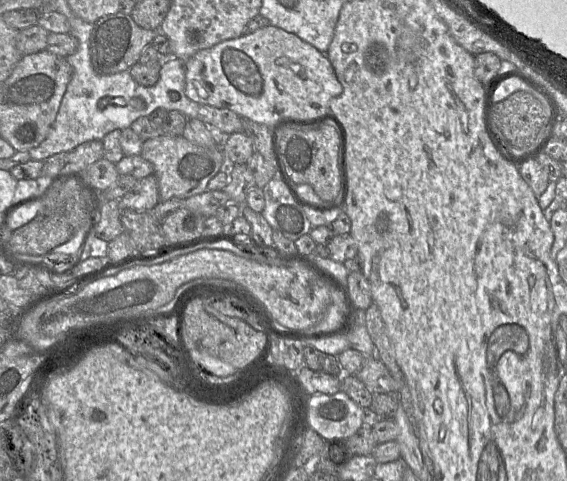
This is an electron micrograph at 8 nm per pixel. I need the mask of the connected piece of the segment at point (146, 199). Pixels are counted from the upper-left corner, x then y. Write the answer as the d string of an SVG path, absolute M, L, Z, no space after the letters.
M151 174L140 180L119 200L121 209L150 211L159 203L159 189L156 177Z

